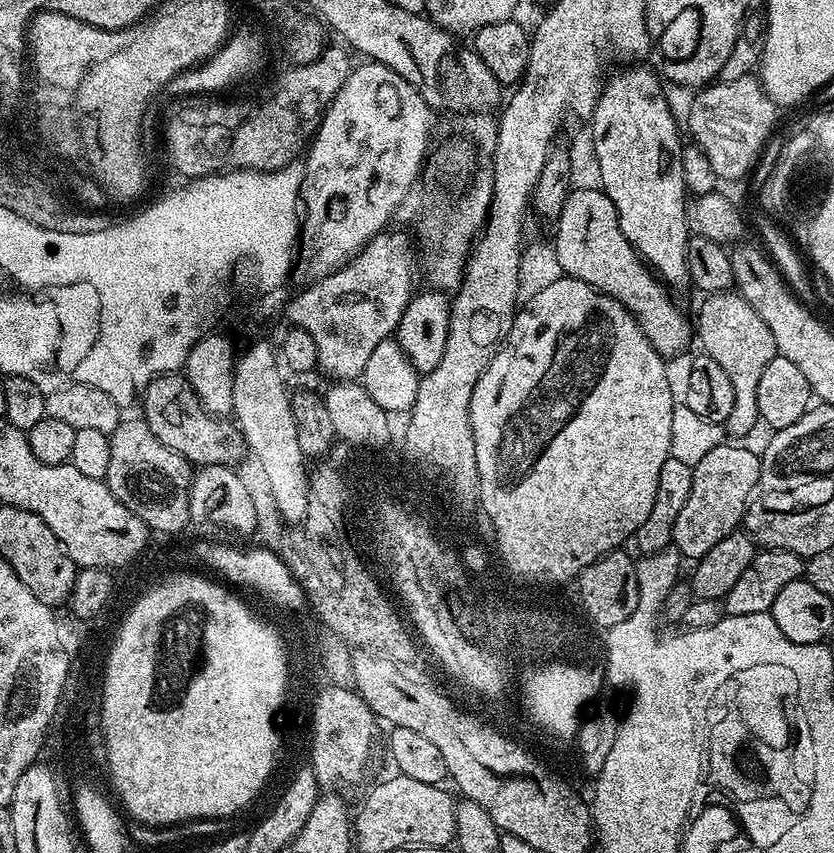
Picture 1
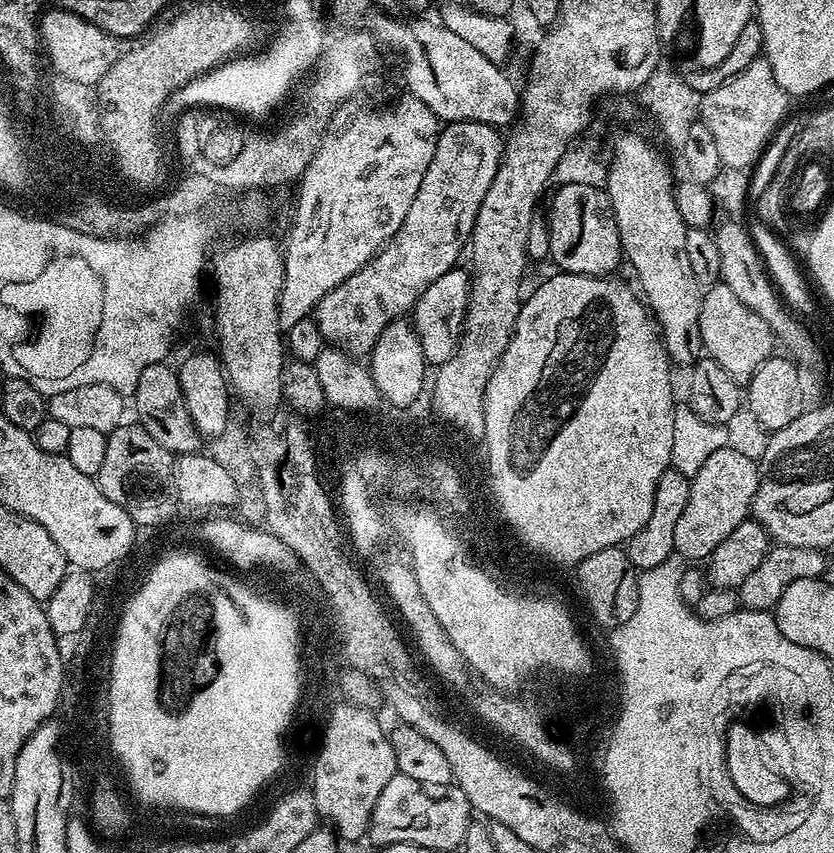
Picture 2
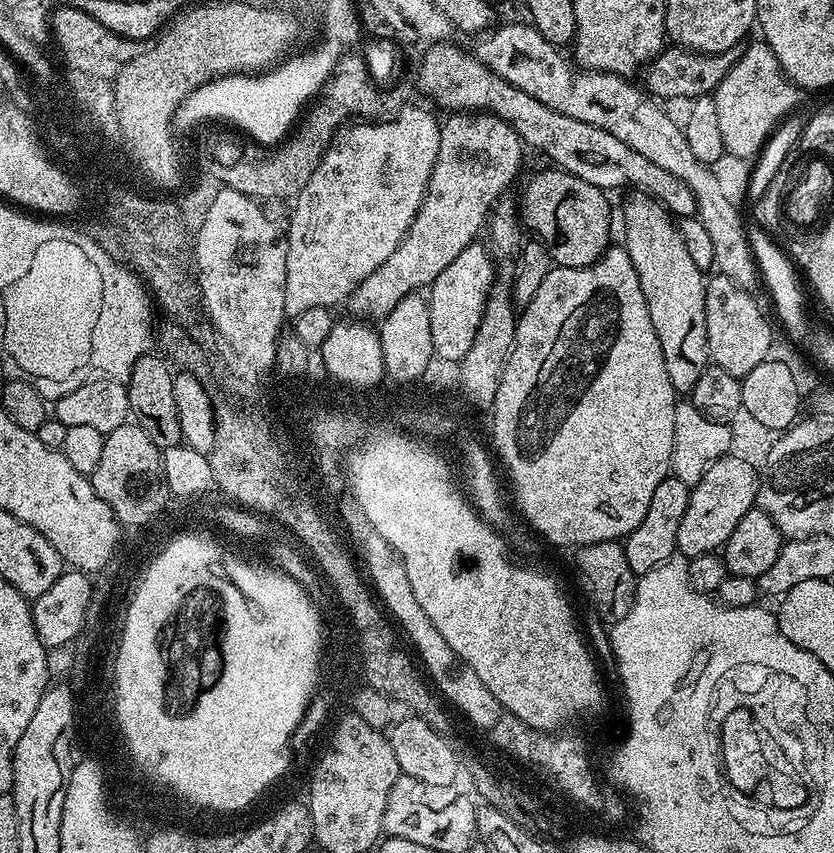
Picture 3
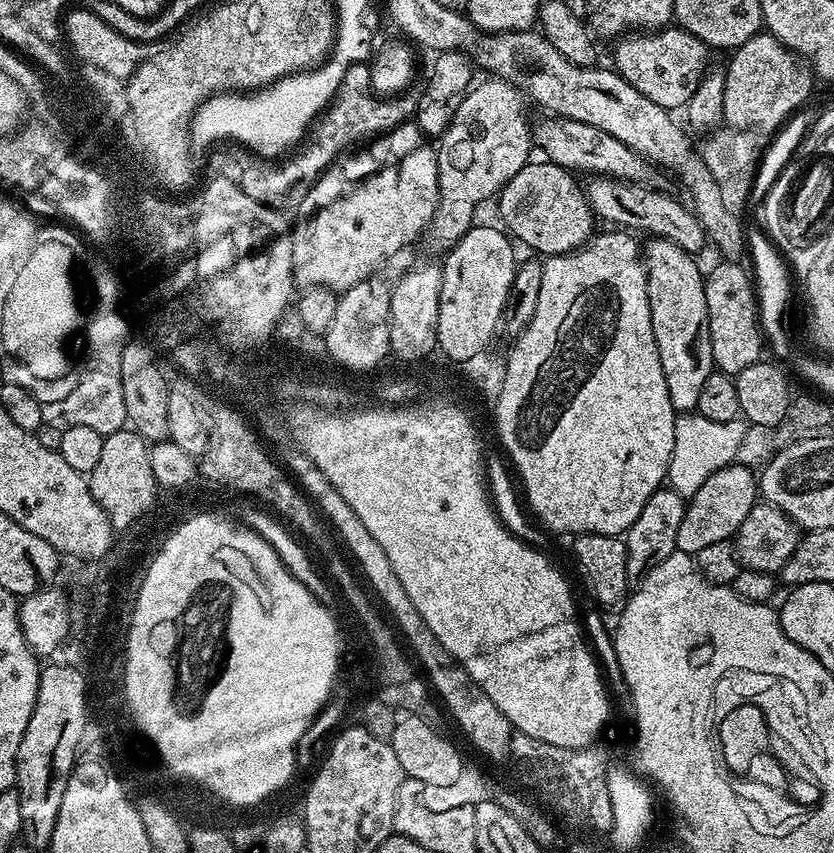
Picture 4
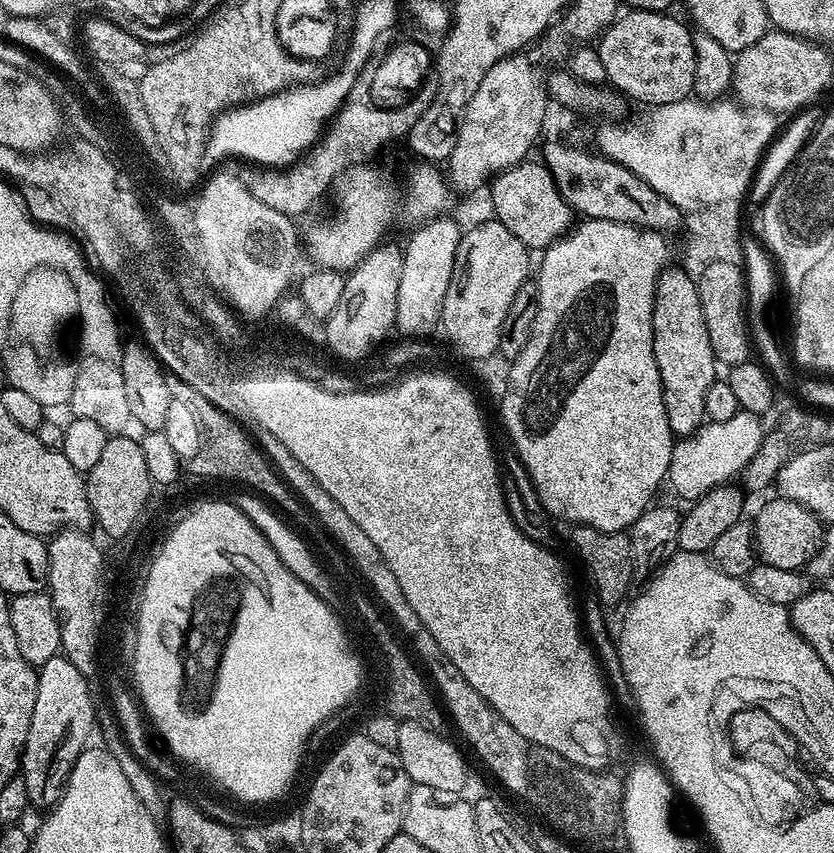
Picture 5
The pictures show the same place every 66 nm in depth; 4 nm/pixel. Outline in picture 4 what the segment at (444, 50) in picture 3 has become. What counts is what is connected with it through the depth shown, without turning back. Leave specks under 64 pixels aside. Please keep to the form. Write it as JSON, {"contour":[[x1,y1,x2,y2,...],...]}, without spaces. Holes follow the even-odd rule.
{"contour":[[544,118,531,125,532,142,537,149,545,152,547,159,553,164,571,170,573,173,595,174,597,176,613,176,615,180,647,181,649,161,639,156,630,146,618,142,606,130,598,130,598,126,586,126,586,122,574,122,563,118]]}

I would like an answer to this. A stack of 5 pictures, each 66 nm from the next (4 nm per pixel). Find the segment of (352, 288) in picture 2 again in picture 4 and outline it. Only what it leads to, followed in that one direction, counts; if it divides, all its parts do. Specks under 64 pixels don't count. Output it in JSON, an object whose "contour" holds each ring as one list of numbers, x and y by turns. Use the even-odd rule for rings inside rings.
{"contour":[[484,78,484,80,479,84,479,82,473,83,469,87,468,93,464,95,464,101,458,106,458,110,452,116,452,121,450,126,445,130,443,136,439,137,438,147,436,151,436,162,438,168,437,180,440,183,440,203,436,208,436,213,433,214,431,223,426,229,426,239,432,243,432,248,436,252,443,253,445,250,453,248,459,240,466,235,468,231,474,227,474,221,472,220,476,216,476,207,479,206,483,200,488,200,497,195,500,189,503,188,506,182,510,182,510,178,514,178,514,174,518,174,518,170,522,170,522,166,526,166,530,162,530,157,528,156,531,152,534,152,534,145,532,142,532,129,530,127,530,119,524,113,524,100,525,97,522,95,521,89,517,88,515,84,511,84,508,80,501,80,499,78]]}

